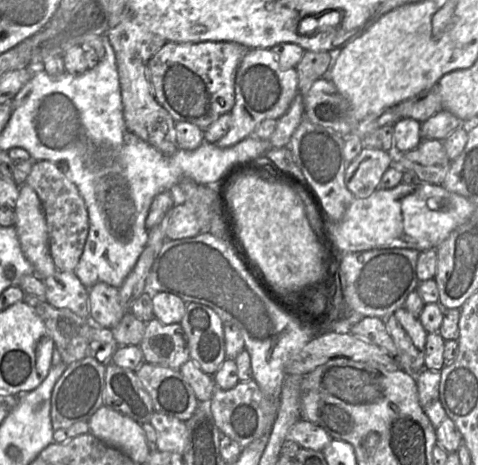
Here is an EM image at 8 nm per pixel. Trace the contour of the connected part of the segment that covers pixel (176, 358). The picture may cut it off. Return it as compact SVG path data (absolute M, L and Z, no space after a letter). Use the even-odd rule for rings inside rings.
M157 318L150 319L139 343L143 362L179 369L190 359L186 335L180 323L163 324Z

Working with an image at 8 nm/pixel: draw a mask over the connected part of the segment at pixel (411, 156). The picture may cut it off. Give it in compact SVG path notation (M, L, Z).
M422 139L416 148L408 152L393 152L392 165L403 171L415 172L422 182L442 185L451 162L443 141Z

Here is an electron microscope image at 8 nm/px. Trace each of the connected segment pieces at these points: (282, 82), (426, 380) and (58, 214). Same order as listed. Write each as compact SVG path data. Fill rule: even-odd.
M250 49L239 64L235 75L235 104L230 114L232 125L225 136L217 143L219 148L229 148L249 137L265 119L278 120L288 110L298 94L298 77L296 68L284 68L271 49Z
M423 369L415 375L419 403L435 429L447 417L439 399L440 374L441 371Z
M48 160L33 163L25 184L37 193L45 215L48 244L53 262L60 271L74 271L83 252L89 229L88 211L77 186L60 167Z

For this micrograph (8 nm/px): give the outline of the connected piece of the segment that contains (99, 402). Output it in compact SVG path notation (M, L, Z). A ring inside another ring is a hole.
M90 356L67 366L55 383L51 394L50 417L54 431L68 428L77 422L88 421L94 412L103 405L105 369L106 365Z

